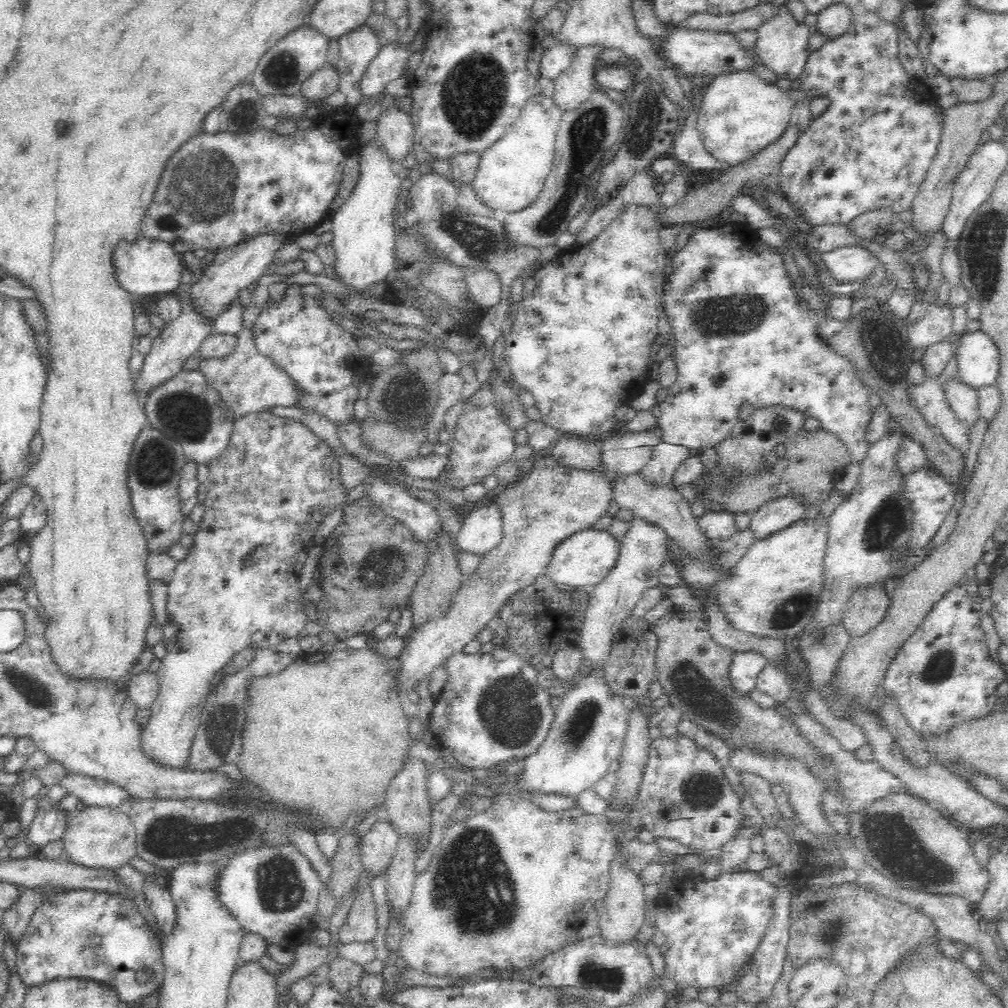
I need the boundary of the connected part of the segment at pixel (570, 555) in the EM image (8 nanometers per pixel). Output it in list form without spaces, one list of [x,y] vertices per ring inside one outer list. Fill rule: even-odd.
[[[586,529],[572,534],[554,550],[554,558],[546,566],[543,574],[554,579],[556,583],[568,587],[591,587],[602,582],[606,575],[616,566],[620,556],[621,539],[604,530]]]

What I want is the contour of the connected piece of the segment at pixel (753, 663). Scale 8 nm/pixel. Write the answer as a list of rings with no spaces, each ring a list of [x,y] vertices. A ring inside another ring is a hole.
[[[737,651],[729,664],[730,686],[740,695],[756,693],[759,672],[767,662],[765,658],[752,651]]]

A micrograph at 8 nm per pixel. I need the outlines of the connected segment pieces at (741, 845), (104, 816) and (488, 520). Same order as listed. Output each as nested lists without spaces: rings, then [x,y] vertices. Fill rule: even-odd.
[[[746,817],[744,828],[738,830],[738,834],[730,843],[722,846],[722,852],[718,856],[717,863],[722,868],[723,873],[738,872],[740,866],[747,862],[748,857],[753,854],[750,847],[753,836],[753,827],[750,820]]]
[[[81,806],[68,818],[61,839],[64,844],[63,851],[68,854],[70,860],[88,868],[119,869],[137,856],[135,828],[125,808]]]
[[[489,502],[462,511],[462,525],[457,534],[457,543],[462,552],[480,556],[494,548],[501,539],[501,517],[498,508]]]

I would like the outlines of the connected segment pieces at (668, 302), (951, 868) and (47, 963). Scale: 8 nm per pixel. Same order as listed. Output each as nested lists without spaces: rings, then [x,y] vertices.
[[[738,219],[734,222],[722,222],[716,226],[698,229],[690,235],[687,241],[682,248],[678,248],[674,252],[666,250],[666,260],[672,266],[672,272],[666,278],[663,278],[662,304],[666,307],[668,322],[674,333],[677,380],[667,388],[667,396],[664,402],[660,404],[662,414],[658,418],[658,427],[661,430],[662,440],[700,451],[712,446],[716,447],[721,440],[726,438],[726,435],[730,434],[732,427],[736,424],[740,406],[750,404],[757,409],[769,404],[777,404],[794,407],[794,409],[798,409],[798,411],[812,418],[817,418],[820,422],[820,428],[839,438],[840,442],[846,446],[851,462],[862,462],[870,448],[869,442],[865,439],[865,434],[873,417],[873,409],[868,403],[871,393],[856,377],[854,367],[848,363],[848,360],[839,357],[818,335],[818,322],[821,313],[811,310],[808,305],[802,302],[797,289],[793,288],[791,284],[784,265],[783,255],[778,250],[764,245],[757,232]]]
[[[908,791],[886,793],[870,804],[870,808],[850,814],[850,835],[854,847],[862,854],[863,861],[867,865],[883,875],[900,881],[904,888],[932,894],[954,894],[966,898],[970,904],[980,902],[983,897],[989,872],[986,866],[978,864],[968,832],[951,818],[946,818],[938,810],[930,808],[918,795],[912,795]]]
[[[80,889],[58,893],[50,891],[34,910],[26,934],[15,946],[16,970],[27,988],[58,977],[92,979],[114,990],[120,1003],[130,1004],[156,994],[156,990],[162,987],[165,968],[161,941],[132,900],[123,894]]]

